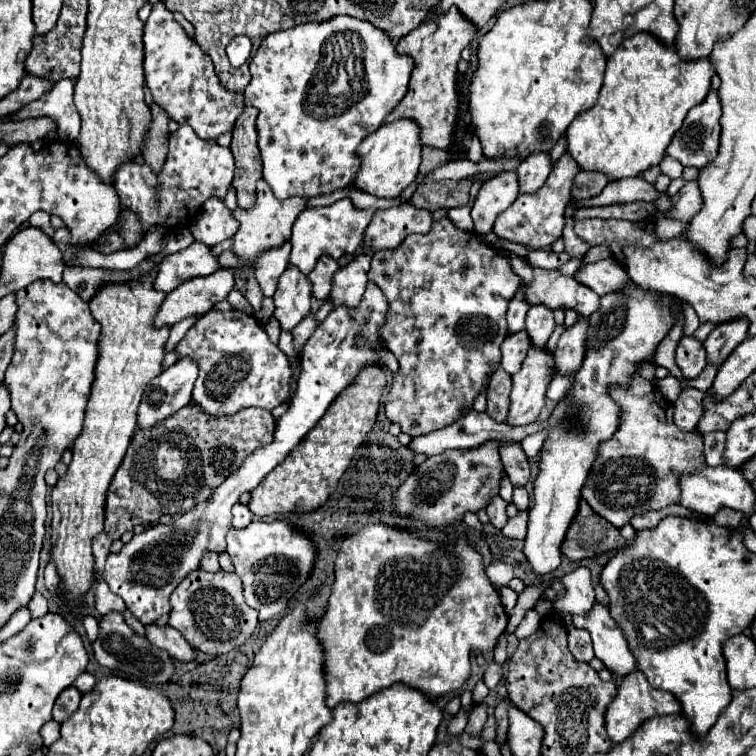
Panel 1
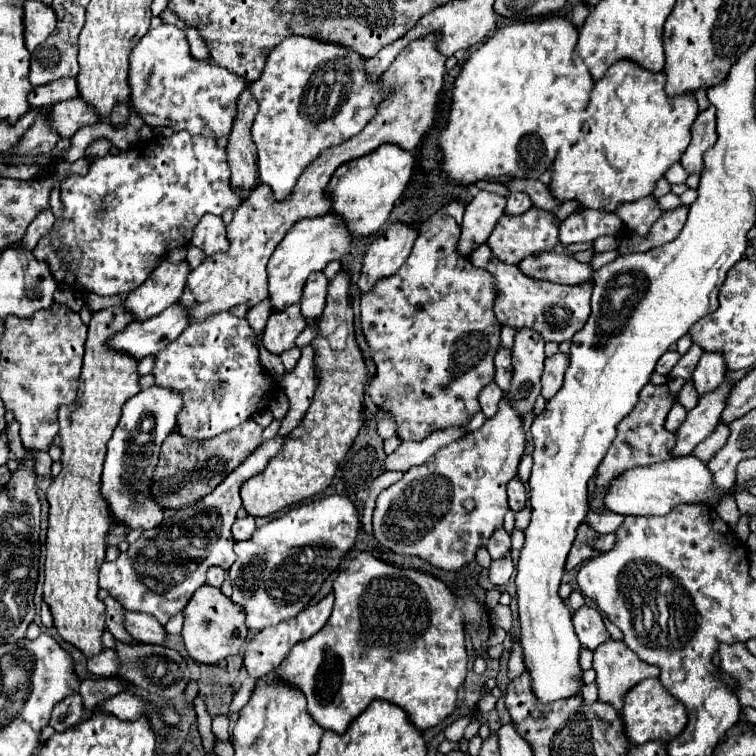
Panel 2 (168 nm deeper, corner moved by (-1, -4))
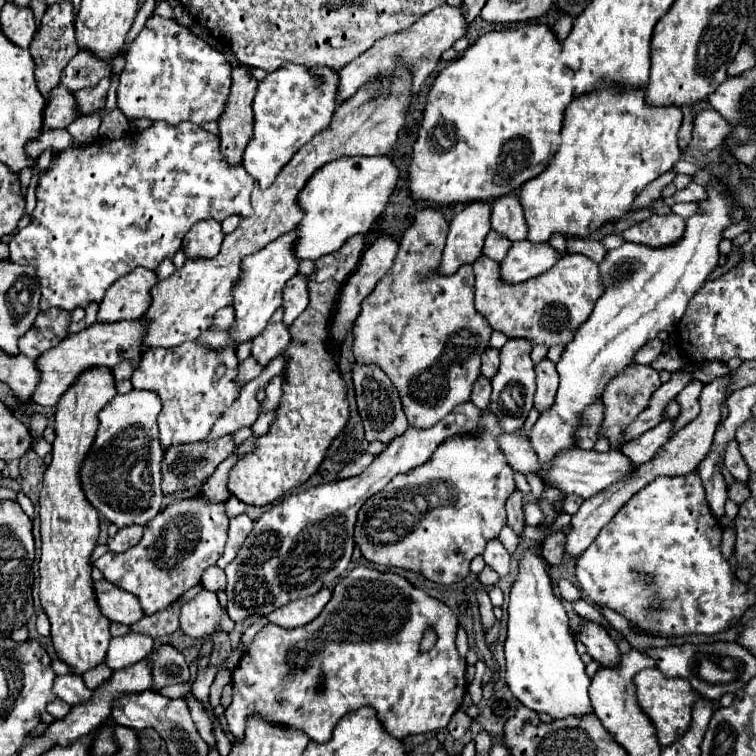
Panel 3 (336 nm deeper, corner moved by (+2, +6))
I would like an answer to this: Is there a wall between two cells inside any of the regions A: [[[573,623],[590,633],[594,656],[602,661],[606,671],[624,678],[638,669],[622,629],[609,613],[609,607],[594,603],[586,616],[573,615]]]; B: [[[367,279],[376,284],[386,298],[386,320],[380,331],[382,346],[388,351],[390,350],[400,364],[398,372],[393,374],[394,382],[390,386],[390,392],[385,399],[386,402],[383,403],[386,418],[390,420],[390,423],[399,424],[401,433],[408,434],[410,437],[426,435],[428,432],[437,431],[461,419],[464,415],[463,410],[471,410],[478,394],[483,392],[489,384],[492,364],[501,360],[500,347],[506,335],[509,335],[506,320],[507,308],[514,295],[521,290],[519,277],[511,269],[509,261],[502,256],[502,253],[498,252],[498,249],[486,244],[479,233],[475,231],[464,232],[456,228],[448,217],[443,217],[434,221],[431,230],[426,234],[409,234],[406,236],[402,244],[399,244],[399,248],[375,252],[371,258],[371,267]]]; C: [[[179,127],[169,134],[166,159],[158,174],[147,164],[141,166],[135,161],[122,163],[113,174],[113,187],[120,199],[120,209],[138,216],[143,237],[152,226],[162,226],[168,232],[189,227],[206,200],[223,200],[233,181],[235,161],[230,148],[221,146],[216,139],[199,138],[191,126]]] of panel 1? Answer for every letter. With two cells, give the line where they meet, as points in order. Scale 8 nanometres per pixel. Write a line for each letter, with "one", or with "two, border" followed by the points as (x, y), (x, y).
A: one
B: one
C: one

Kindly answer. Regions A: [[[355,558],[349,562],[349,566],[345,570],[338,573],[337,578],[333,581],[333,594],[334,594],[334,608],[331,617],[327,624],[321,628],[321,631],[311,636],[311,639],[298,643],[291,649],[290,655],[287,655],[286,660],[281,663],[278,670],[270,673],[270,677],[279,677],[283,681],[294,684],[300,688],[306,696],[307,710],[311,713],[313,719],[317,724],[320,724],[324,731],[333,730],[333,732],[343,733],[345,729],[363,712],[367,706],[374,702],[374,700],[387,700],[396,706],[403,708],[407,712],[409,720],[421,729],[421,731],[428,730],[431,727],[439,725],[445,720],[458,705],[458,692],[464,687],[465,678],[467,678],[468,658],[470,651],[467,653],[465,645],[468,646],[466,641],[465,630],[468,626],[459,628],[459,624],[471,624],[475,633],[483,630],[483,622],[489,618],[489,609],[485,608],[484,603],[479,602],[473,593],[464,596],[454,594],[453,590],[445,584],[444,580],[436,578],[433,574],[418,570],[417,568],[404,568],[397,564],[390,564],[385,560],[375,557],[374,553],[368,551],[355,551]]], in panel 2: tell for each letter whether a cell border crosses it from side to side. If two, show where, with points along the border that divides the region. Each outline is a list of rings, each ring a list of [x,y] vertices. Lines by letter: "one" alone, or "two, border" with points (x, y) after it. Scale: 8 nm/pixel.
A: one

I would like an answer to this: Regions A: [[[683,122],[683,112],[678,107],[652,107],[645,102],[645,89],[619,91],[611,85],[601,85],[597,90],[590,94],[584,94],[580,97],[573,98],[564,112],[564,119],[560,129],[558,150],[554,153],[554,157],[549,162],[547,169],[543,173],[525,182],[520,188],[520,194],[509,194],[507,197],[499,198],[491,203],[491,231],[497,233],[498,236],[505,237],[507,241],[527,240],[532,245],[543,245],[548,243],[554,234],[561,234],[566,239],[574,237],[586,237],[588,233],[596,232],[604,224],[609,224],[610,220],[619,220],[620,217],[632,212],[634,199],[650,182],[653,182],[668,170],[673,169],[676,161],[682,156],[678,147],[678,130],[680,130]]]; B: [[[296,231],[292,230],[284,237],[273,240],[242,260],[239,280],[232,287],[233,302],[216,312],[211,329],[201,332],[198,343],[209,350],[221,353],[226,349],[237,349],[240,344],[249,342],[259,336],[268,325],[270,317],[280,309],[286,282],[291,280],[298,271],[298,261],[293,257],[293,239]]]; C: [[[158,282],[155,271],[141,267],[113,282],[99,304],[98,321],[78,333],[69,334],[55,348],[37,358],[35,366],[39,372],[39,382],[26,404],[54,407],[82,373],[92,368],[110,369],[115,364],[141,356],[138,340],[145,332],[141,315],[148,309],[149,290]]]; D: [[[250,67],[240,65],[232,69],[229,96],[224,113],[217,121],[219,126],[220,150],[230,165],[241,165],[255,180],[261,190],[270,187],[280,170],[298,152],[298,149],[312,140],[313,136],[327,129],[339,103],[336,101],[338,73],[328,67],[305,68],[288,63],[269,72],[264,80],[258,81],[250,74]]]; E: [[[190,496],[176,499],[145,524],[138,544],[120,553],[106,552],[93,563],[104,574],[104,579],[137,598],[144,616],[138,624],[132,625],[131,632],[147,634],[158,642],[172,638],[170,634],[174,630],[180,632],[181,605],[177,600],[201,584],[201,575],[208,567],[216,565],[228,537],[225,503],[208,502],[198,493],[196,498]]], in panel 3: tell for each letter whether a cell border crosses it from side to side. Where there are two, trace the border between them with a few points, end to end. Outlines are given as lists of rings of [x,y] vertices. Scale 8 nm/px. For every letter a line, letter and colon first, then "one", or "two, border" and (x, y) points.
A: two, border (517, 195), (527, 225), (526, 239)
B: two, border (231, 306), (232, 324), (226, 330), (210, 329)
C: two, border (140, 319), (123, 319), (108, 323), (97, 322)
D: two, border (259, 82), (252, 100), (252, 137), (240, 155), (241, 164)
E: two, border (176, 603), (172, 602), (149, 615), (144, 615)

